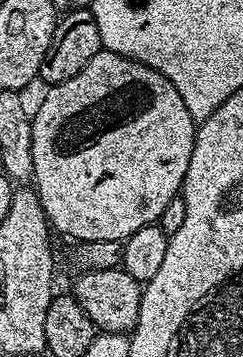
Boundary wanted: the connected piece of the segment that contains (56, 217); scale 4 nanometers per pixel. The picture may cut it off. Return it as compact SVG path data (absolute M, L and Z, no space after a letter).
M100 50L77 76L73 76L64 82L54 83L50 87L48 95L41 103L41 108L31 119L31 131L33 132L33 189L39 193L41 208L45 212L48 223L56 235L64 234L67 238L75 238L76 243L100 242L101 240L113 240L123 242L137 228L145 228L158 223L161 212L165 212L165 204L173 200L182 191L185 172L189 168L189 156L193 156L193 144L197 123L189 116L189 108L185 108L185 100L181 100L181 92L161 76L153 68L149 68L140 62L134 62L132 58L117 56L108 50Z

